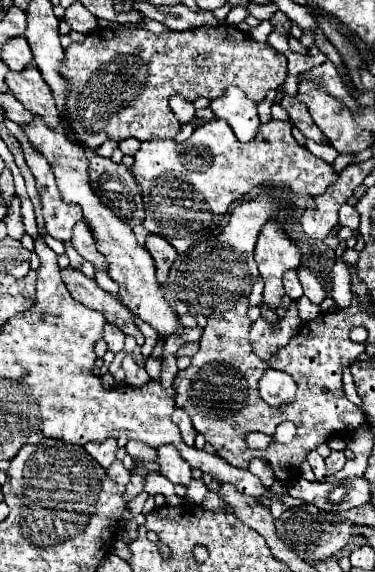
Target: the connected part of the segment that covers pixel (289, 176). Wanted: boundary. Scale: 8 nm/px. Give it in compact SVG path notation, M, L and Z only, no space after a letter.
M210 120L194 130L194 134L182 142L176 144L174 140L152 140L144 142L140 150L134 154L134 166L130 168L136 182L142 188L142 200L146 210L144 226L148 232L154 232L162 238L166 238L178 252L186 252L190 246L208 240L216 232L220 232L222 218L228 214L228 208L234 200L240 200L242 196L254 192L258 186L268 186L272 190L290 190L296 196L320 196L326 192L326 188L336 182L338 172L312 156L304 146L300 146L292 136L292 124L272 120L258 128L256 138L242 144L234 136L232 128L224 120Z

